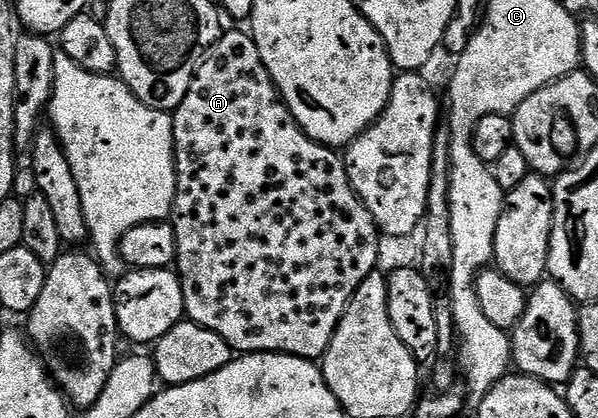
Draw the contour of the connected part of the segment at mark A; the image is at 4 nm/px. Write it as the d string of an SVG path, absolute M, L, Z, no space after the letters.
M223 30L214 46L207 51L206 58L199 63L184 101L172 112L176 197L168 221L173 225L176 237L176 270L180 285L184 289L185 318L224 337L224 341L228 341L228 345L238 353L260 355L267 351L318 361L325 356L350 298L354 296L356 289L360 289L360 281L364 281L364 277L368 277L368 273L377 268L380 232L372 213L368 213L368 209L362 204L362 198L354 192L343 156L335 148L309 139L302 132L260 57L254 36L245 30L242 31Z

